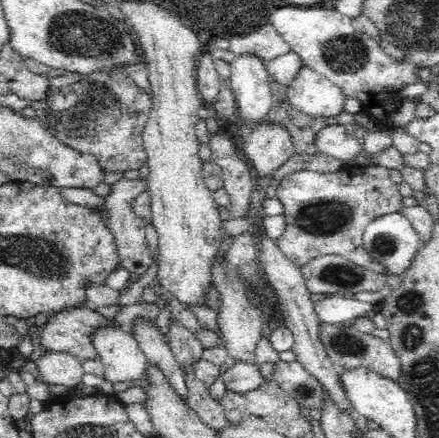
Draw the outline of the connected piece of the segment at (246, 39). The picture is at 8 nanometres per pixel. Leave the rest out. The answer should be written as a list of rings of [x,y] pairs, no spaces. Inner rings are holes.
[[[270,23],[257,28],[247,36],[235,36],[229,40],[229,43],[228,50],[235,57],[253,53],[267,63],[271,63],[275,58],[284,56],[291,51],[291,47],[283,41],[281,35],[274,30]]]

